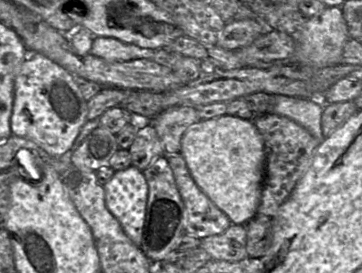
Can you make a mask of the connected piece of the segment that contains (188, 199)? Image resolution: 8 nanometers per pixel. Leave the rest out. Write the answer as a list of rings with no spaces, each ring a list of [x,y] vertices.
[[[165,155],[185,206],[185,233],[202,240],[225,232],[232,222],[197,186],[182,155]]]

